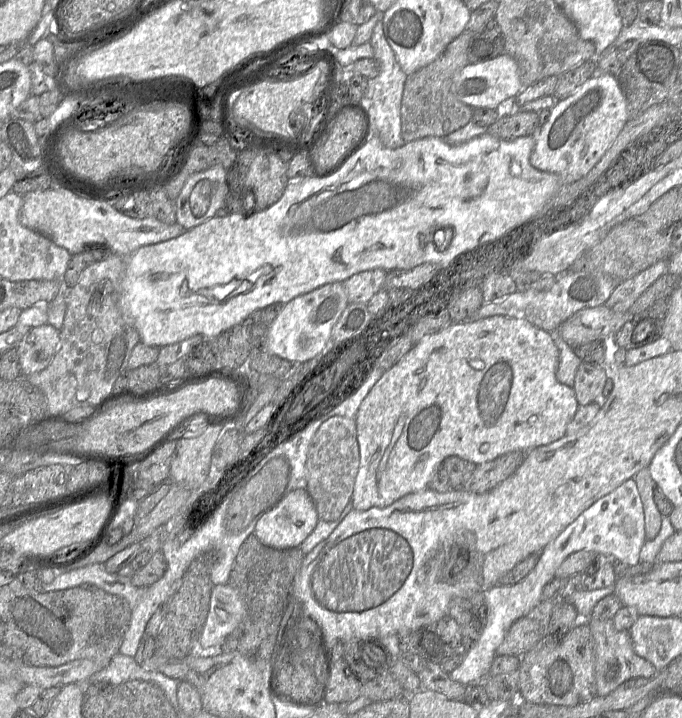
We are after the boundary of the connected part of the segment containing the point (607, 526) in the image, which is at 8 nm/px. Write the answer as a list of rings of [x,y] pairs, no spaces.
[[[628,479],[582,512],[577,519],[569,524],[555,539],[536,554],[537,562],[535,567],[525,578],[513,584],[497,583],[485,591],[487,613],[482,634],[480,638],[466,650],[462,663],[456,669],[448,673],[450,678],[468,686],[482,681],[489,674],[490,667],[496,656],[496,651],[503,642],[512,624],[521,617],[533,614],[533,611],[540,602],[540,596],[544,586],[554,578],[555,571],[569,555],[577,551],[588,550],[609,556],[611,559],[616,559],[623,564],[634,566],[639,562],[645,562],[641,557],[642,549],[646,543],[653,539],[655,538],[650,538],[645,530],[644,508],[636,482],[634,479]]]

